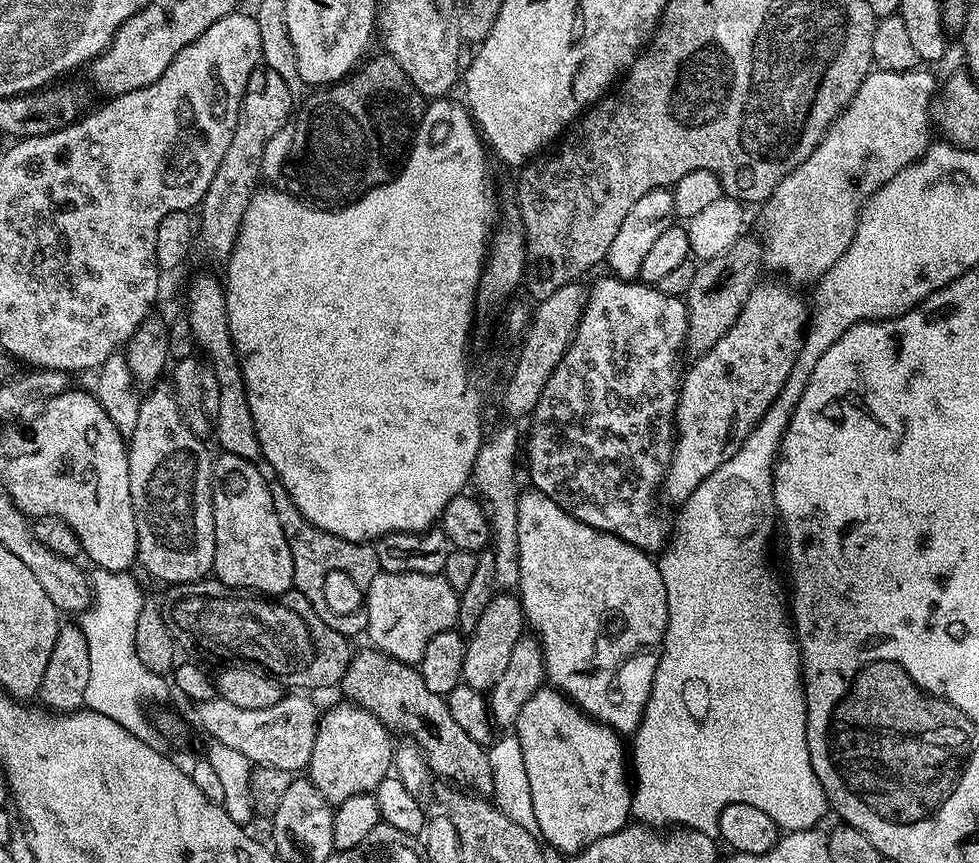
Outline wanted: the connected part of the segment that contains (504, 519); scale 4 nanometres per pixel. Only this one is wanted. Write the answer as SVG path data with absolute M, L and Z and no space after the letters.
M508 422L505 428L489 435L478 450L478 458L472 467L472 480L480 486L479 499L488 509L488 521L492 527L491 551L494 554L496 587L512 590L520 583L518 566L518 487L516 488L516 454L522 450L522 432Z

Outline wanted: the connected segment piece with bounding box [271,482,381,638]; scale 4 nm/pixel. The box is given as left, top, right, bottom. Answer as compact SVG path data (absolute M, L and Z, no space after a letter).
M279 482L271 485L272 497L274 498L274 514L278 514L278 522L288 539L290 554L294 562L294 578L292 579L295 591L300 592L314 606L318 618L326 626L338 630L338 634L355 638L363 633L368 627L368 591L370 582L380 573L380 563L375 547L371 543L359 540L347 540L314 525L304 516L302 510L295 505L295 500L290 496L287 489Z

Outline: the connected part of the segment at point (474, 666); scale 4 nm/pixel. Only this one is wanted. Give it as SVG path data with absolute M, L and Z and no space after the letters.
M497 594L492 597L490 606L486 606L482 618L478 618L476 629L467 637L466 658L462 662L463 683L474 690L487 693L496 685L498 678L506 671L510 662L510 654L521 636L525 635L526 621L524 607L520 605L520 597L516 594Z

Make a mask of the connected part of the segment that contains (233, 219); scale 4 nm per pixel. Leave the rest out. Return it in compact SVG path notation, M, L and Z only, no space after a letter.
M259 64L250 74L250 79L247 83L246 90L243 94L243 100L239 106L238 122L234 128L234 135L231 139L231 144L226 155L222 158L222 163L219 166L218 173L214 176L210 186L207 188L207 193L200 203L200 220L198 216L198 229L196 236L198 246L204 250L205 254L214 260L225 261L230 253L232 253L234 242L237 240L237 235L240 232L242 218L245 217L246 207L249 206L250 198L256 191L258 183L256 178L260 176L260 160L265 152L266 142L272 137L281 135L285 128L284 126L291 121L294 104L292 108L292 100L294 94L286 82L274 70L265 64Z

